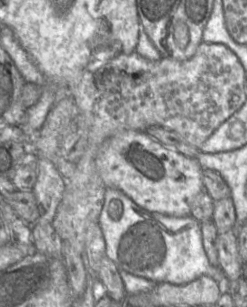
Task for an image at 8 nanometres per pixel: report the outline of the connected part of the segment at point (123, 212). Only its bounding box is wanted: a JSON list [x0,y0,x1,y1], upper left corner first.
[99,188,229,290]

